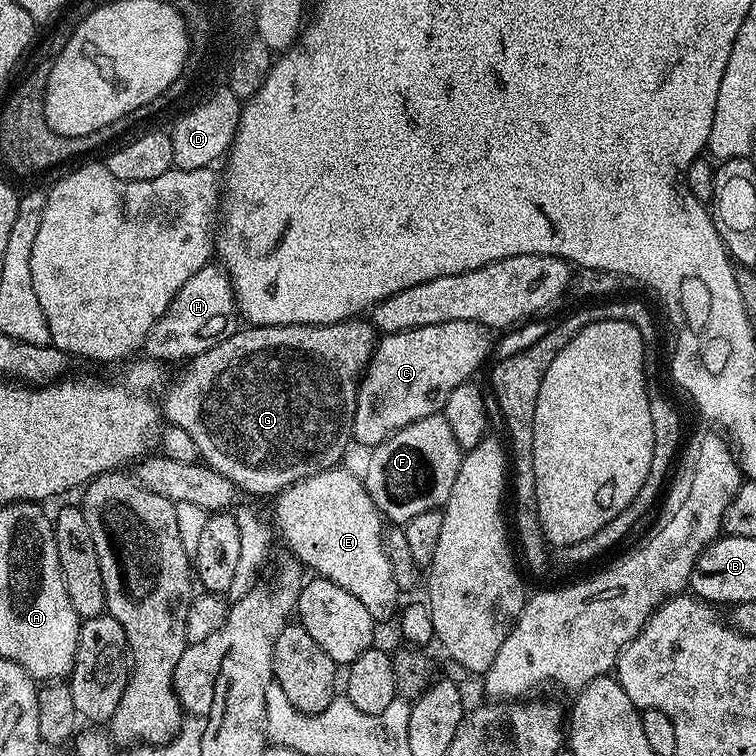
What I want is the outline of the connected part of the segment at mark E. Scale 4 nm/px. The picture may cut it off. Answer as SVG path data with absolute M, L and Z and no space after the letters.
M344 466L327 468L310 478L302 478L294 482L289 488L275 497L276 524L288 543L288 548L293 557L299 560L305 569L313 568L317 577L334 582L342 586L342 590L350 590L366 610L377 622L384 622L397 615L401 607L402 590L396 581L388 551L384 548L384 533L386 521L380 515L378 506L370 498L363 479L352 472L347 472Z

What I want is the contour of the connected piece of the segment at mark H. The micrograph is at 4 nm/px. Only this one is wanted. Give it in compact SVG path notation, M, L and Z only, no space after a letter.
M210 262L198 270L198 274L186 278L182 290L174 294L170 306L166 306L166 314L150 326L150 334L146 334L142 352L147 359L157 362L164 360L181 360L187 362L192 357L202 354L220 344L228 336L238 330L238 309L236 297L232 295L232 284L228 274L219 263Z

